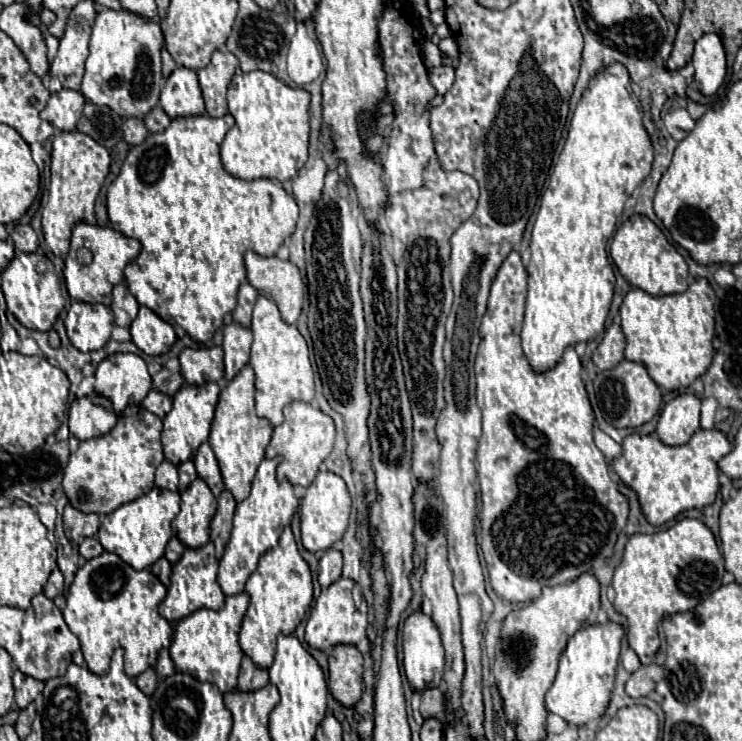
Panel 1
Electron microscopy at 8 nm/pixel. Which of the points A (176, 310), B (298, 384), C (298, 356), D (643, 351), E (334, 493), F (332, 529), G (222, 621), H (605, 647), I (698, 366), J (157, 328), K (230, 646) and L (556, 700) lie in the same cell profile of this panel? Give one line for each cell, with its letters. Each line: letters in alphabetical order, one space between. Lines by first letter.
A
B C
D I
E F
G K
H L
J

